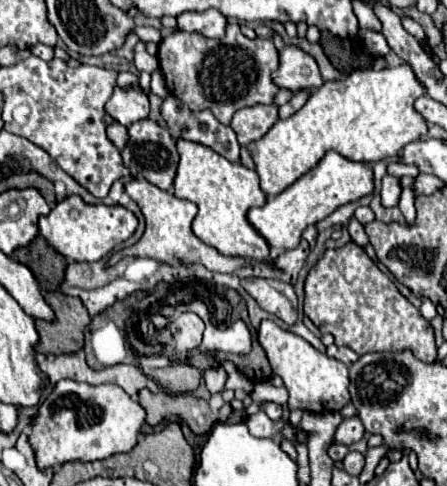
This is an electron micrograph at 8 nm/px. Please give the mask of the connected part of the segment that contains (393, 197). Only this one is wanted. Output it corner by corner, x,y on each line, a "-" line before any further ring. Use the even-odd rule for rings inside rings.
385,175
385,177
383,177
383,187
381,187
383,205
385,205
385,207
397,205
397,203
399,203
399,193
401,193
399,179
397,179
397,177
391,177
391,175

